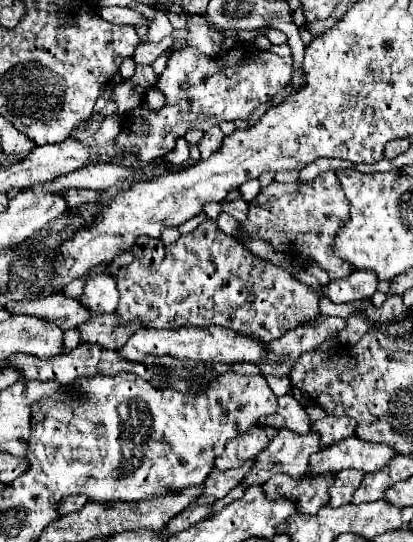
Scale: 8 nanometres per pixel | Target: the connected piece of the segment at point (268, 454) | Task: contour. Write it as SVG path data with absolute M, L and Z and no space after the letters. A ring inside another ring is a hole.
M279 430L279 434L269 442L269 446L257 456L251 474L245 476L243 484L263 484L273 474L285 472L291 476L303 476L309 468L309 456L315 454L319 447L320 435L310 431L309 434L297 434L289 430Z

